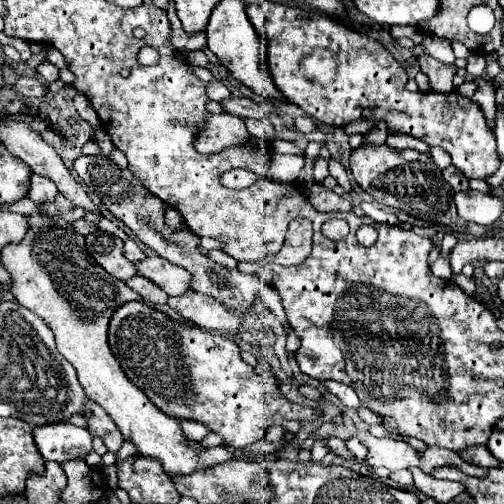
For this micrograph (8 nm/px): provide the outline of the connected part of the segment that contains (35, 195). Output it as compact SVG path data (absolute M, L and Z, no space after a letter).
M32 173L32 179L30 179L30 191L28 191L28 197L34 201L34 203L52 203L58 195L58 189L56 185L46 179L46 177L40 177L36 173Z

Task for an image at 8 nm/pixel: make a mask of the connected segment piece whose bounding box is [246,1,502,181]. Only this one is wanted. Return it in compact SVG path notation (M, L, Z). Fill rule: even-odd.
M264 1L248 5L246 13L258 33L266 39L268 71L278 91L310 117L326 125L348 125L362 117L372 119L374 123L384 119L390 131L402 131L428 145L442 147L452 157L452 165L470 179L484 181L498 171L502 159L496 151L496 137L492 129L486 127L484 113L472 99L466 99L456 91L408 93L406 71L378 41L356 33L318 11ZM312 47L328 49L336 59L336 77L330 83L302 69L302 59L310 55Z

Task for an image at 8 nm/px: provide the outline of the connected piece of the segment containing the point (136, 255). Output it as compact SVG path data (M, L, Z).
M126 239L126 241L124 241L124 257L126 257L128 261L136 263L136 261L142 261L142 259L146 257L146 253L136 245L134 239Z

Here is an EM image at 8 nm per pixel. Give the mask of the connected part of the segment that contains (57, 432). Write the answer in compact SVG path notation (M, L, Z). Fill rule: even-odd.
M72 423L34 427L34 441L46 461L66 463L72 459L86 459L92 451L92 435L84 427Z

